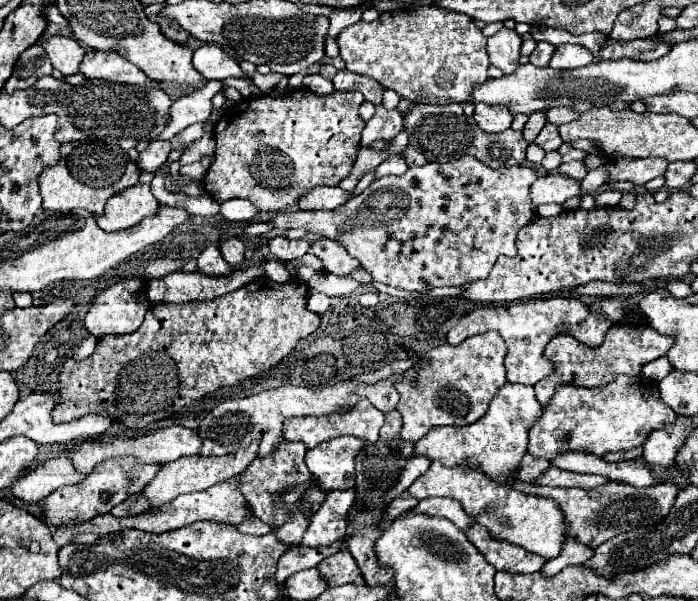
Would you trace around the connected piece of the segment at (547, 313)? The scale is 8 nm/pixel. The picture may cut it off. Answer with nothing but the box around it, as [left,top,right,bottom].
[448,298,614,386]

